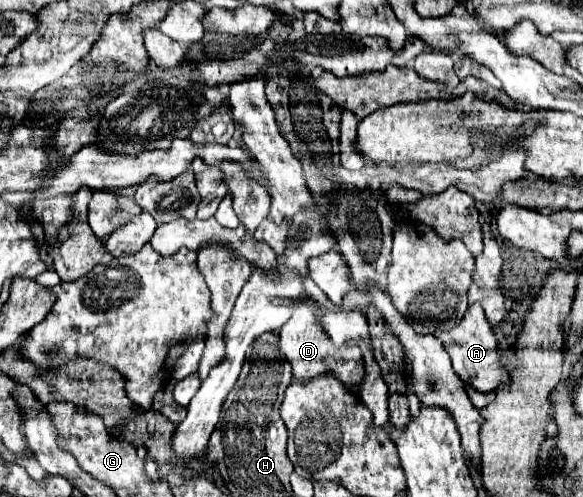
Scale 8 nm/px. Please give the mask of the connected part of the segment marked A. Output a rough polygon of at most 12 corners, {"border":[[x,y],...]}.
{"border":[[478,303],[442,343],[454,371],[482,393],[508,373]]}

